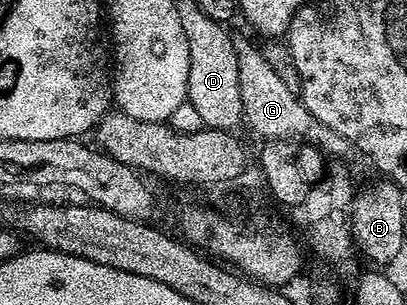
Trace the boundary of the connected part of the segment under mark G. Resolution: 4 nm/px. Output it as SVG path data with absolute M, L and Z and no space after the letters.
M261 51L251 52L250 59L241 61L240 94L243 115L246 123L264 140L284 140L287 142L306 142L316 146L326 154L338 156L348 150L348 145L342 135L325 126L318 118L303 106L301 97L281 81L280 76L272 70L268 62L263 59Z

